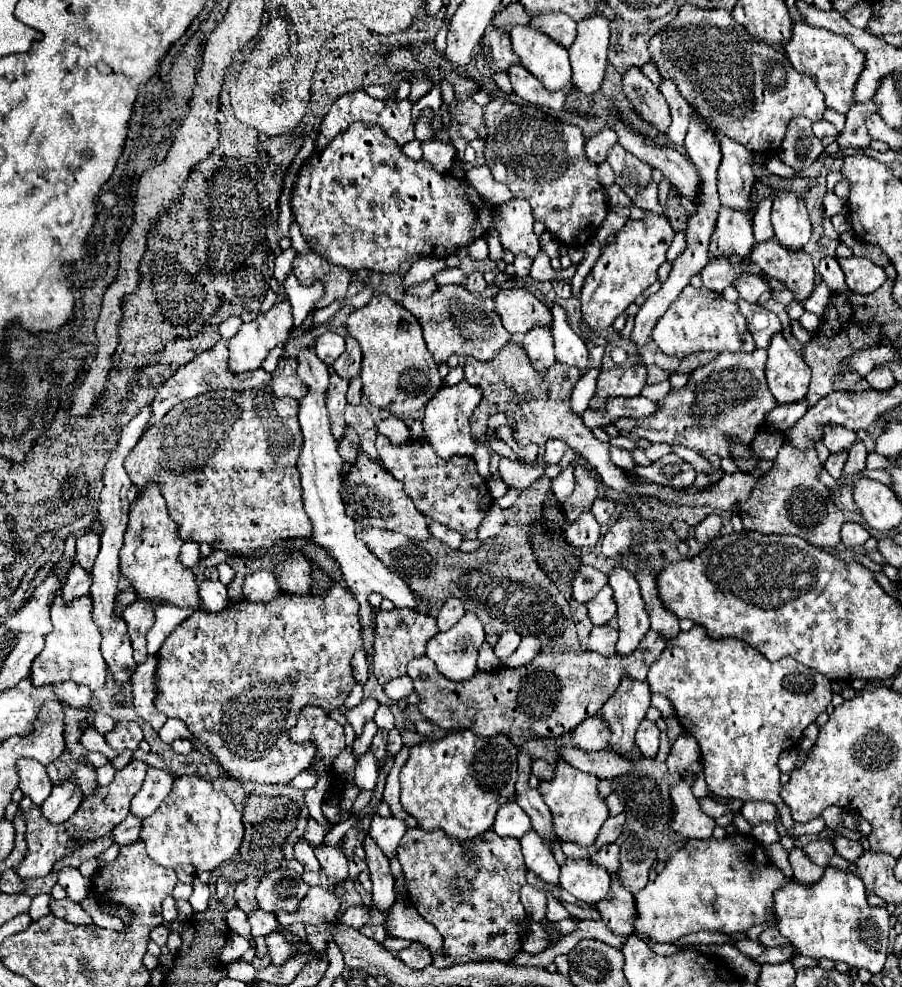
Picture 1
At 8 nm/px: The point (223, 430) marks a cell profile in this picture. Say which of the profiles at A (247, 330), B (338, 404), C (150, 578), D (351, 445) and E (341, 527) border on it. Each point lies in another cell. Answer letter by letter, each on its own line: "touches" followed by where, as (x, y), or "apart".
A: apart
B: apart
C: touches (165, 505)
D: apart
E: touches (299, 472)

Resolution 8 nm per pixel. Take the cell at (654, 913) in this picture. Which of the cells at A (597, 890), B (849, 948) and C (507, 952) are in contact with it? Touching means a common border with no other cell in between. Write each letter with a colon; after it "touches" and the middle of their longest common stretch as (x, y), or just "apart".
A: apart
B: touches (773, 901)
C: apart

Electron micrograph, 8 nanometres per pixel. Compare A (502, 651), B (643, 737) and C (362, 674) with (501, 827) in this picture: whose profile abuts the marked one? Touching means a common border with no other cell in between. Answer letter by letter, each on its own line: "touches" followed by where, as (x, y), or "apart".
A: apart
B: apart
C: apart

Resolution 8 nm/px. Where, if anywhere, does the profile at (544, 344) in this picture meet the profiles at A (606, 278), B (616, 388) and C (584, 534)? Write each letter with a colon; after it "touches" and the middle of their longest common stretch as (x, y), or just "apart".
A: apart
B: apart
C: apart

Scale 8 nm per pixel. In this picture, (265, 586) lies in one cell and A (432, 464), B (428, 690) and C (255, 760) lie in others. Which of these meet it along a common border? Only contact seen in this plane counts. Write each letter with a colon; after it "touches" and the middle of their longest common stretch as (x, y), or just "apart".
A: apart
B: apart
C: touches (262, 602)

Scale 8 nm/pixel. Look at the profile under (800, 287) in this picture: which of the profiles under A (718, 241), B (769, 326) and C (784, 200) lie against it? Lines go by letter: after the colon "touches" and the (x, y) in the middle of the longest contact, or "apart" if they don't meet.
A: touches (750, 251)
B: apart
C: touches (785, 246)

